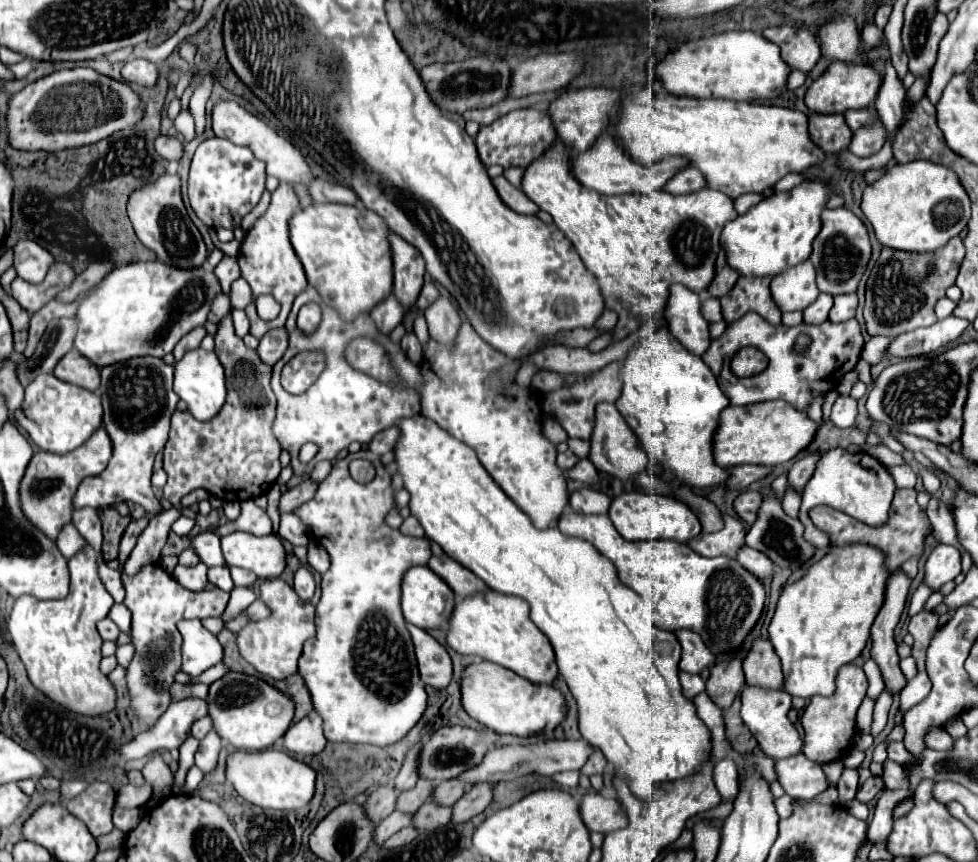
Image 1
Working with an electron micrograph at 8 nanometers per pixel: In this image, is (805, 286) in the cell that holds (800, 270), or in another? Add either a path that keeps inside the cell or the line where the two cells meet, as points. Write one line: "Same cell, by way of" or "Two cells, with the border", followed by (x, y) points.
Same cell, by way of (802, 278)

